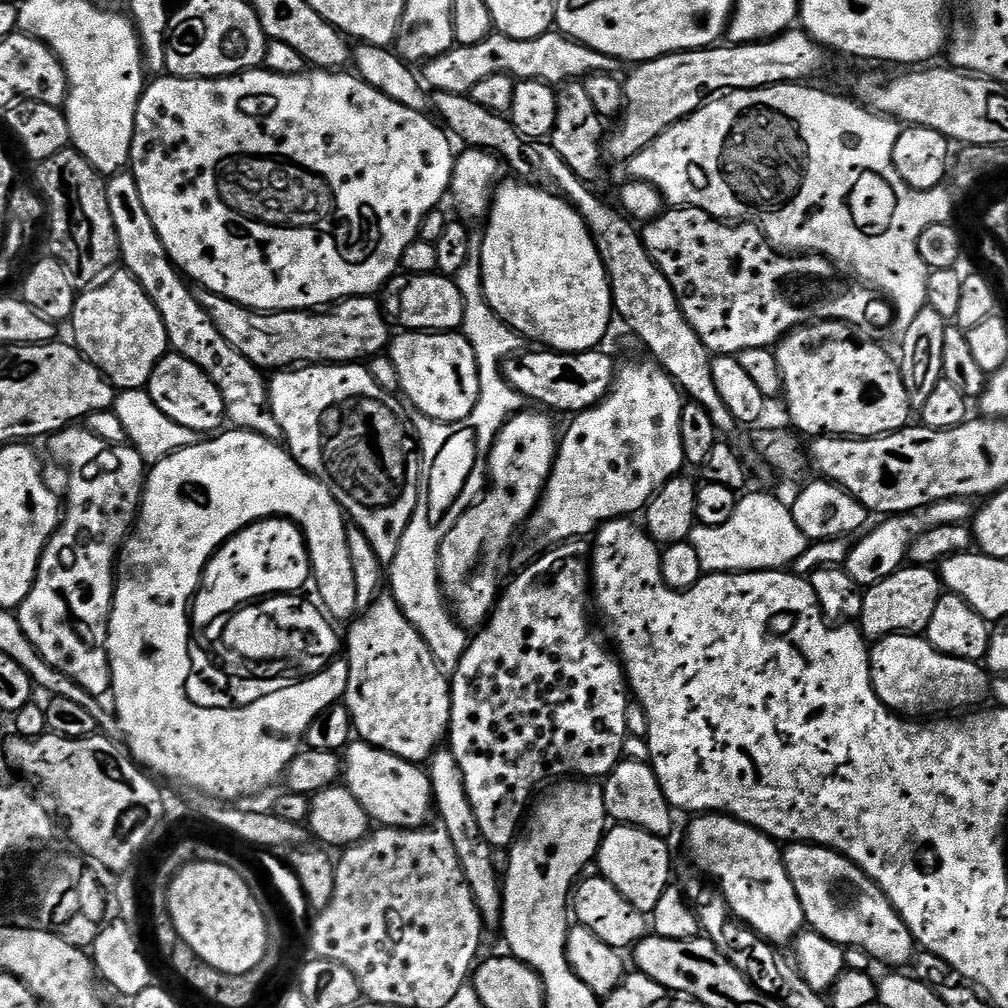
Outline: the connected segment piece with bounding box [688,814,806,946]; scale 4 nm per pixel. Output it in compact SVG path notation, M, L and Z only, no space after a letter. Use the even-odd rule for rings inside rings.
M700 814L693 820L696 821L688 828L692 860L720 883L724 891L722 899L728 904L731 915L772 945L791 945L805 931L806 921L777 841L733 816Z

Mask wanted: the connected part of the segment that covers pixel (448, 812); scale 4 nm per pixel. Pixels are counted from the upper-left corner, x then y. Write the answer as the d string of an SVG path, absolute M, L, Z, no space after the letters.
M437 750L426 771L432 780L432 798L439 823L450 834L450 842L454 842L454 851L458 853L458 862L462 866L462 874L466 874L466 882L470 892L474 894L474 902L478 906L480 916L485 925L499 925L503 918L504 885L502 872L496 869L496 856L492 844L486 842L482 834L482 826L478 826L478 818L474 814L474 806L470 806L470 798L466 794L466 786L462 778L462 770L452 751Z

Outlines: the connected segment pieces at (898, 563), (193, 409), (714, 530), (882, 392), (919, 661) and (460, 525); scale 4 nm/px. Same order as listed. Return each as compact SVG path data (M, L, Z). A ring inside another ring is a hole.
M967 499L939 500L929 504L923 510L907 514L892 514L881 519L884 521L873 532L865 531L859 537L861 540L849 547L846 570L850 574L850 578L854 578L854 582L858 586L871 586L878 583L879 580L886 579L890 574L894 574L908 560L908 547L923 532L934 530L938 526L950 526L971 521L974 516L974 508L968 504L971 503Z
M164 356L158 366L154 366L154 374L150 374L146 390L154 406L158 406L166 418L174 418L178 426L186 426L186 430L194 430L198 434L216 434L225 427L224 399L218 386L214 386L206 373L198 370L198 366L184 356Z
M751 492L737 499L734 515L726 522L722 522L722 526L706 526L697 523L692 529L690 543L694 546L694 551L698 553L698 562L702 562L705 573L784 570L800 557L802 550L808 548L810 541L802 534L802 530L798 530L798 522L794 522L791 507L787 503L783 504L782 501L775 500L764 492Z
M822 320L795 328L775 345L784 379L782 400L788 403L791 427L797 433L808 438L867 438L909 427L910 407L899 363L882 345L860 336L851 324Z
M920 634L885 636L871 645L870 659L872 685L878 698L890 712L904 718L960 714L983 705L992 691L990 672L983 663L942 654Z
M540 410L528 411L517 412L502 426L488 455L486 491L475 504L468 507L466 514L462 514L462 518L458 518L454 530L446 534L440 547L440 584L444 587L444 598L450 605L450 611L456 623L465 630L479 630L488 623L488 617L492 615L492 609L495 608L502 592L500 571L504 568L508 547L511 546L516 531L523 524L527 525L531 521L536 505L540 503L540 498L544 494L544 488L552 477L552 467L556 461L558 447L558 428L556 432L551 415Z

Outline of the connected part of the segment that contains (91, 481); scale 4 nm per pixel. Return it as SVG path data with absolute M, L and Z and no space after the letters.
M87 426L63 428L60 432L54 432L47 437L46 444L48 444L49 450L52 451L53 458L58 463L65 464L68 467L68 500L66 496L66 507L62 512L60 529L52 535L52 541L49 542L42 554L40 565L36 571L34 586L30 590L28 597L19 606L20 625L26 634L26 638L30 638L30 642L34 642L38 654L42 654L42 658L46 658L46 662L50 662L50 666L54 666L58 670L62 670L62 674L74 678L74 682L78 682L78 686L83 686L84 689L90 690L90 694L104 698L109 695L112 687L112 671L108 665L108 619L112 613L112 596L116 593L118 557L120 549L124 547L124 541L128 539L136 523L140 510L140 502L144 494L146 465L141 456L128 444L107 444L102 442L102 438L98 438Z

